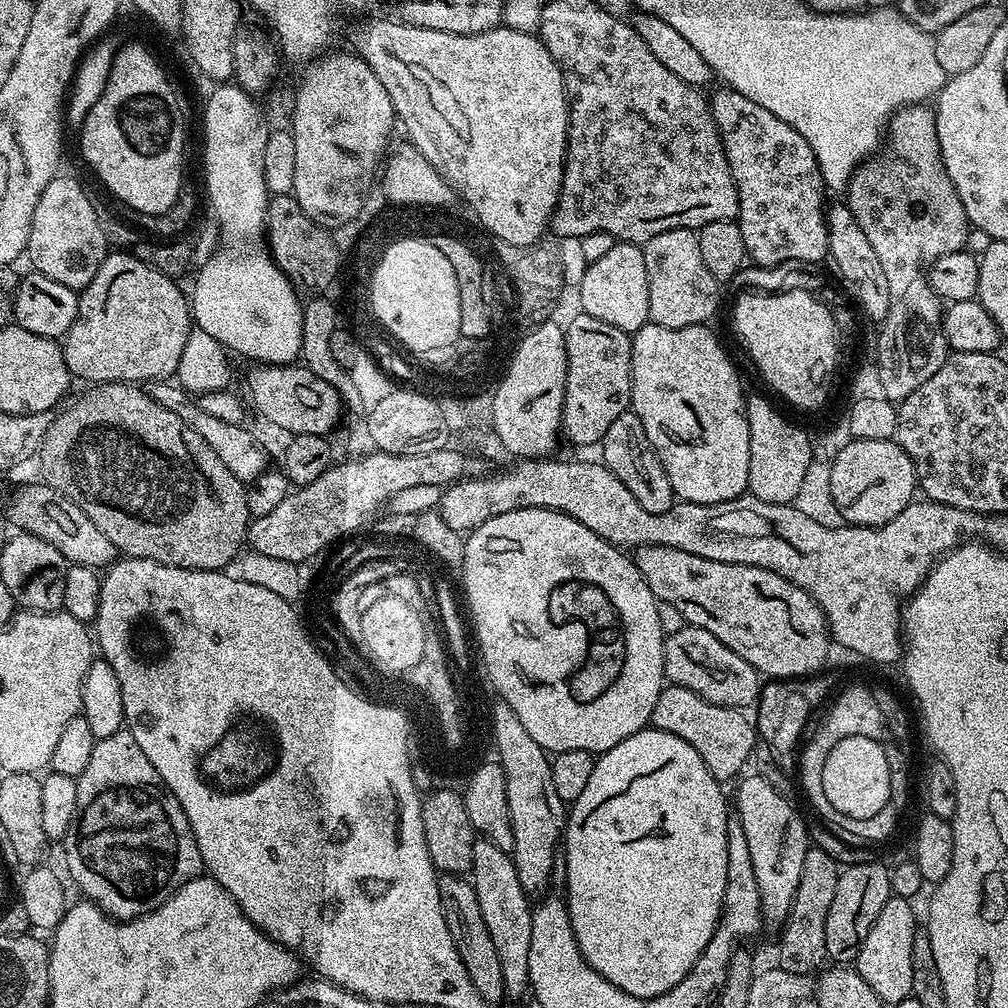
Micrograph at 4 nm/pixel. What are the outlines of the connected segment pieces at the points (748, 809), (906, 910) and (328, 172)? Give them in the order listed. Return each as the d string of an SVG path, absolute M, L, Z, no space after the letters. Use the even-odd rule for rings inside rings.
M760 775L747 776L735 785L734 812L742 818L742 831L750 845L750 862L754 862L754 878L758 878L763 919L783 922L788 919L788 911L794 902L798 878L802 878L802 861L806 859L806 850L810 846L808 828L796 813L793 801L782 798Z
M891 896L882 906L882 914L870 926L870 934L866 934L866 942L862 942L862 950L854 961L856 972L862 982L870 985L870 990L878 994L885 1006L894 1006L912 995L914 986L914 934L918 930L916 912L912 909L913 901L906 896Z
M348 50L331 52L321 55L305 67L309 68L300 80L300 89L294 92L296 102L290 129L294 138L294 186L291 195L296 197L298 206L302 206L308 217L316 216L316 219L336 223L348 219L356 210L377 153L380 148L389 145L392 127L395 129L398 121L390 94L386 94L386 86L378 82L374 70L366 66L363 58Z

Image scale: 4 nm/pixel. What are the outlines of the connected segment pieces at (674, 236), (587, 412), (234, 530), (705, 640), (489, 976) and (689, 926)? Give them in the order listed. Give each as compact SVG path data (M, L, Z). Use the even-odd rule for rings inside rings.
M671 228L654 234L642 247L646 258L649 321L667 328L707 325L720 308L721 285L702 260L697 233L690 228Z
M577 314L564 328L566 354L568 355L568 373L566 374L566 394L562 410L563 435L568 435L576 444L599 445L604 439L610 422L618 414L629 411L632 402L632 342L629 333L610 326L610 322L598 322L598 318Z
M117 382L115 384L97 384L87 390L89 392L85 396L78 397L65 412L57 411L56 420L49 427L39 446L38 461L40 460L40 472L44 475L41 476L43 483L58 490L60 496L65 496L70 502L74 502L74 506L78 506L78 510L82 510L82 514L86 514L86 518L90 518L90 522L94 522L94 526L98 526L98 530L102 530L102 534L106 534L106 538L110 538L110 542L114 542L117 553L123 554L125 557L137 556L166 566L197 568L203 572L223 570L231 560L240 555L246 544L250 523L246 484L230 472L229 467L222 462L221 458L218 458L214 450L194 430L187 426L186 422L182 422L177 414L172 414L170 410L160 406L143 387L132 382Z
M685 626L665 639L664 675L671 683L686 686L688 690L694 690L694 694L706 698L706 702L718 706L748 710L760 699L760 673L750 666L750 662L738 658L730 646L718 642L714 634L701 628Z
M444 874L438 879L438 894L442 914L446 918L446 926L450 926L450 938L454 938L454 946L466 966L466 974L470 974L473 988L478 990L487 1000L499 1001L504 996L502 969L499 965L498 953L494 950L493 939L483 921L478 897L472 888L471 879L460 874Z
M654 727L643 728L640 732L630 734L618 746L599 753L595 757L594 774L586 781L586 790L578 794L578 798L567 809L566 827L562 835L562 847L566 854L566 907L570 918L570 927L574 930L574 938L578 942L578 950L583 954L585 962L602 978L606 978L618 990L626 990L634 998L650 1001L655 996L666 994L666 990L674 990L686 974L692 972L694 962L706 950L706 942L714 934L720 914L724 911L724 891L726 890L726 830L730 815L730 804L724 801L721 781L710 774L706 762L690 746L690 742L682 742L669 732Z

